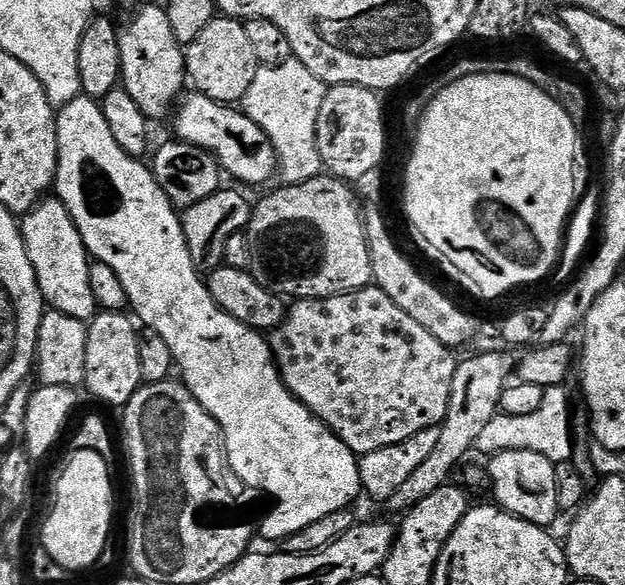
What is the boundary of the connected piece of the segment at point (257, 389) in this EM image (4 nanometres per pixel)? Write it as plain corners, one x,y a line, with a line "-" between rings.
84,95
71,99
71,103
60,106
56,110
57,115
57,180
55,182
55,193
61,202
67,207
79,235
83,239
86,249
89,251
90,258
107,263
115,275
119,275
119,280
123,282
124,289
127,290
128,308
135,314
136,320
144,328
153,329
167,347
171,347
173,364
183,367
183,383
195,395
197,402
202,405
219,423
221,434
225,440
225,451
227,454
227,465
231,470
232,476
237,477
245,485
250,485
253,489
258,489
261,493
266,493
269,497
277,500
277,506
273,513
269,513
259,521
259,533
269,541
284,542
285,538
295,535
295,531
303,531
303,527
311,527
311,523
319,523
319,519
327,519
327,515
335,515
340,509
349,509
352,501
356,499
357,493
362,492
361,476
359,475
359,457
352,453
348,447
329,428
303,404
289,388
285,386
281,372
277,370
277,362
273,360
273,350
269,348
266,338
258,330
250,325
239,323
227,311
223,311
215,303
215,299
209,294
209,286
203,280
202,274
195,267
191,259
191,251
187,251
187,239
183,235
181,217
178,210
167,199
163,187
155,179
152,168
144,160
127,155
119,143
115,143
115,135
111,135
111,127
107,127
107,119
103,115
100,104
92,97

